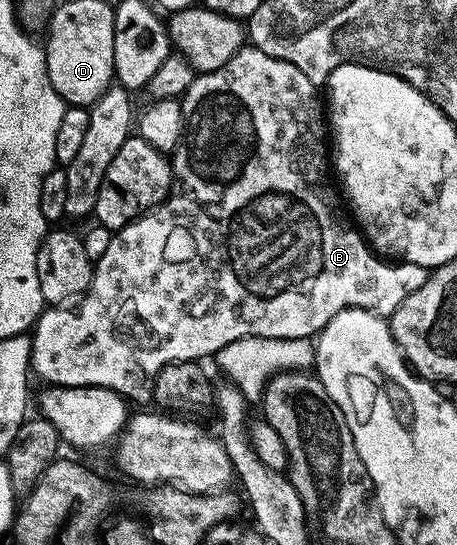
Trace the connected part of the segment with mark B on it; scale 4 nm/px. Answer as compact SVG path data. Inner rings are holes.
M243 48L243 49L240 49L240 50L238 50L238 51L237 51L237 52L236 52L236 56L232 56L232 60L228 60L228 64L224 64L224 68L216 68L216 69L215 69L215 70L213 70L213 71L212 71L212 72L208 72L208 73L207 73L207 74L198 74L198 75L197 75L197 77L195 77L195 79L194 79L194 82L193 82L193 83L192 83L192 84L191 84L191 85L190 85L190 87L189 87L189 88L188 88L188 89L187 89L187 90L186 90L186 93L185 93L185 94L183 94L183 95L182 95L182 97L181 97L181 99L180 99L180 101L181 101L181 104L182 104L182 115L183 115L183 116L184 116L184 124L185 124L185 125L186 125L186 128L185 128L185 131L184 131L184 133L183 133L183 135L182 135L182 143L180 143L180 145L179 145L179 146L178 146L178 148L177 148L177 150L175 150L175 151L174 151L174 153L173 153L173 155L172 155L172 169L173 169L173 172L174 172L174 184L173 184L173 187L172 187L172 189L171 189L171 191L170 191L170 196L169 196L169 198L167 198L167 199L166 199L166 201L164 201L164 202L162 202L162 203L160 203L160 204L159 204L159 206L158 206L158 207L156 207L156 209L154 209L154 210L149 210L149 212L147 212L147 213L146 213L146 214L144 214L144 215L142 215L142 217L141 217L141 218L139 218L139 219L138 219L138 221L136 221L136 222L129 222L129 224L128 224L128 225L126 225L126 226L125 226L125 228L124 228L124 229L123 229L123 230L115 230L115 231L113 231L113 233L111 233L111 235L110 235L110 243L109 243L109 244L108 244L108 252L104 252L104 256L100 256L100 257L99 257L99 258L97 258L97 260L96 260L96 261L95 261L95 262L94 262L94 279L93 279L93 280L92 280L92 281L91 281L91 282L90 282L90 286L89 286L89 288L88 288L88 289L86 289L86 292L85 292L85 294L83 294L83 295L82 295L82 297L81 297L81 299L80 299L80 301L79 301L79 302L78 302L78 303L77 303L77 306L78 306L78 305L79 305L79 306L78 306L78 314L77 314L77 312L76 312L76 311L74 311L74 310L70 310L70 309L74 309L74 308L46 308L46 309L43 309L43 311L42 311L42 314L41 314L41 316L40 316L40 317L38 317L38 321L37 321L37 322L35 322L35 323L34 323L34 325L33 325L33 327L32 327L32 337L33 337L33 346L32 346L32 348L31 348L31 356L30 356L30 365L31 365L31 367L32 367L32 370L33 370L33 373L34 373L34 374L35 374L35 375L36 375L36 373L38 373L38 374L39 374L39 376L40 376L40 377L42 377L42 378L44 378L44 379L45 379L45 380L44 380L44 382L45 382L45 383L48 383L48 384L49 384L49 385L52 385L52 386L103 386L103 387L104 387L104 388L108 388L108 389L109 389L109 390L114 390L114 391L116 391L116 393L118 393L118 394L120 394L120 395L122 395L122 397L123 397L123 398L125 398L125 399L127 399L127 400L129 400L129 401L130 401L130 402L131 402L131 403L134 403L134 402L146 402L146 401L147 401L147 402L148 402L148 403L149 403L149 402L150 402L150 401L151 401L151 398L152 398L152 379L153 379L153 377L154 377L154 375L156 375L156 374L159 374L159 372L161 372L161 370L162 370L162 368L163 368L163 367L164 367L164 366L167 366L167 365L168 365L168 364L169 364L169 363L170 363L170 362L192 362L192 361L195 361L195 360L206 360L206 357L208 357L208 356L209 356L209 354L210 354L210 357L211 357L211 356L214 356L214 355L217 355L217 352L218 352L218 350L219 350L219 349L220 349L220 348L224 348L224 344L232 344L232 340L240 340L240 339L241 339L241 338L309 338L309 339L313 339L313 338L314 338L314 337L315 337L315 336L317 336L317 335L319 335L319 334L321 334L321 332L322 332L322 329L324 329L324 328L325 328L325 327L326 327L326 325L327 325L327 324L328 324L328 320L332 320L332 316L336 316L336 315L337 315L337 314L339 314L339 312L340 312L340 311L341 311L341 310L352 310L352 309L356 309L356 310L371 310L371 312L373 312L373 313L374 313L374 314L381 314L381 315L383 315L383 316L389 316L389 315L391 315L391 314L393 314L393 313L394 313L394 309L396 309L396 308L397 308L397 306L399 306L399 304L401 304L401 303L402 303L402 302L403 302L403 301L404 301L404 299L406 299L406 297L407 297L407 296L408 296L408 295L409 295L409 294L411 294L411 293L412 293L412 292L416 292L416 288L420 288L420 287L421 287L421 286L423 286L423 285L424 285L424 284L425 284L425 282L426 282L426 279L427 279L427 277L428 277L428 270L427 270L427 269L426 269L426 268L424 268L424 267L421 267L421 266L419 266L419 265L418 265L418 264L412 264L412 263L408 263L408 262L401 262L401 261L399 261L399 262L398 262L398 263L397 263L397 264L395 264L395 263L394 263L394 262L393 262L393 261L390 261L390 260L383 260L383 259L382 259L382 258L381 258L381 257L379 257L379 255L378 255L378 254L376 254L376 253L374 253L374 252L372 252L372 250L371 250L371 247L370 247L370 246L369 246L369 245L368 245L368 243L367 243L367 241L366 241L366 239L365 239L365 238L364 238L364 237L363 237L363 235L362 235L362 234L361 234L361 233L359 233L359 231L358 231L358 230L357 230L357 229L356 229L356 226L355 226L355 223L354 223L354 222L353 222L353 221L351 221L351 219L350 219L350 218L349 218L349 217L348 217L348 214L347 214L347 212L346 212L346 214L345 214L345 212L344 212L344 211L342 211L342 206L341 206L341 204L340 204L340 203L338 203L338 194L337 194L337 192L336 192L336 191L334 191L334 186L333 186L333 184L332 184L332 183L330 183L330 176L331 176L331 177L332 177L332 162L331 162L331 159L330 159L330 158L329 158L329 157L328 157L328 152L327 152L327 156L326 156L326 142L327 142L327 146L328 146L328 118L327 118L327 115L326 115L326 114L325 114L325 113L324 113L324 102L323 102L323 99L322 99L322 102L321 102L321 100L320 100L320 99L318 99L318 93L320 93L320 90L319 90L319 87L317 87L317 86L314 86L314 84L313 84L313 83L312 83L312 82L311 82L311 81L310 81L310 80L308 80L308 77L307 77L307 76L304 76L304 74L303 74L303 72L300 72L300 70L299 70L299 68L296 68L296 66L295 66L295 65L294 65L294 64L292 64L292 63L286 63L286 62L285 62L285 61L284 61L284 60L280 60L280 59L273 59L273 58L272 58L272 56L266 56L266 55L265 55L265 54L264 54L264 52L262 52L262 51L260 51L260 50L258 50L258 49L255 49L255 48ZM138 318L139 318L139 320L140 320L140 321L142 321L142 322L143 322L143 324L144 324L144 325L146 325L146 326L147 326L147 328L148 328L148 329L150 329L150 330L151 330L151 332L152 332L152 333L154 333L154 334L145 334L145 332L144 332L144 331L142 331L142 330L138 330Z

